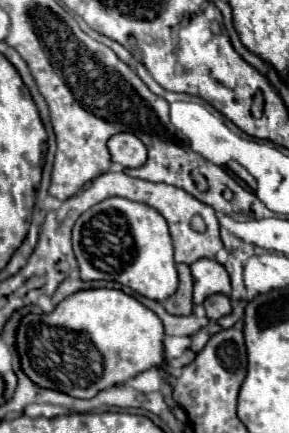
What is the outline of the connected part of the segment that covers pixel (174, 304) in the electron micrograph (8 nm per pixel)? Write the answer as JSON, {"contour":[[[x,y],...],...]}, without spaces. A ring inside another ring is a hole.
{"contour":[[[179,263],[177,265],[179,273],[179,289],[163,301],[163,307],[171,315],[191,315],[193,313],[193,277],[189,271],[189,265]]]}

